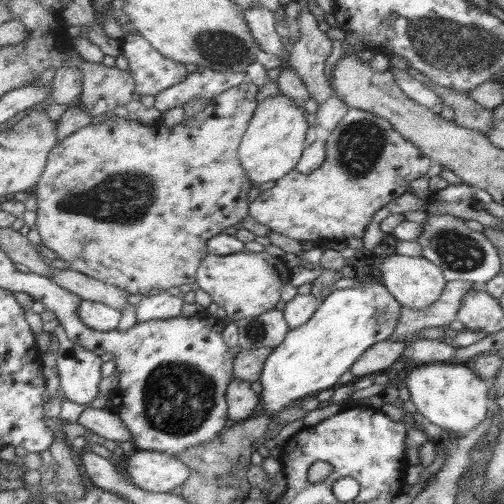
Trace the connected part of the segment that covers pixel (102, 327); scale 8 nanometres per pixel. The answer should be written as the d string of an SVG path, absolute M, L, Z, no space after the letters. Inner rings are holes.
M84 300L79 303L77 316L84 325L100 332L118 328L121 319L121 314L114 308L100 302Z

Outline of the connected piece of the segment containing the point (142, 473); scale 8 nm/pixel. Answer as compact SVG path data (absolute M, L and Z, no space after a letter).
M137 450L122 466L134 484L147 491L170 492L190 476L186 463L174 455L155 451Z

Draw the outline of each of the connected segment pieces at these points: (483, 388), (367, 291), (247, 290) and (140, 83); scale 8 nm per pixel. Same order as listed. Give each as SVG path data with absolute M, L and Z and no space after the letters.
M432 363L415 366L404 378L405 386L410 390L410 401L414 403L416 412L428 418L432 424L445 430L453 430L455 435L465 435L474 430L480 422L486 420L490 401L489 380L479 377L470 367L470 363Z
M374 274L361 282L360 286L333 290L309 322L289 329L284 340L274 347L260 376L259 413L273 417L309 394L335 388L340 384L340 376L351 369L364 350L390 339L403 307Z
M245 250L227 256L208 254L200 261L195 281L198 282L198 288L212 297L212 303L226 311L226 318L239 321L276 309L281 300L280 291L290 282L290 274L288 259L270 256L266 251Z
M130 32L121 40L122 56L128 61L131 80L135 82L135 92L139 95L156 96L162 90L170 88L182 82L187 76L185 64L176 62L171 58L166 58L158 52L151 44L138 32Z

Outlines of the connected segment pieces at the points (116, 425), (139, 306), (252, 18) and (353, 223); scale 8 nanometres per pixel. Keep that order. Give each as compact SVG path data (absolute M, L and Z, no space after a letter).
M85 406L81 412L78 423L93 434L104 437L108 442L134 442L132 434L123 424L122 419L109 408L91 408Z
M166 291L141 296L135 300L137 323L181 317L184 304L182 295Z
M252 6L252 8L242 9L244 19L250 27L251 33L257 40L261 50L268 56L278 56L282 58L282 65L290 67L290 52L284 50L282 37L276 33L275 18L273 12L268 8L261 6Z
M349 107L325 141L322 165L308 175L298 173L295 169L290 171L286 177L276 181L274 188L262 191L254 202L249 202L248 215L273 232L296 241L334 245L335 241L346 242L350 237L362 239L376 212L403 194L411 193L410 182L426 176L432 163L414 143L394 130L385 118Z

